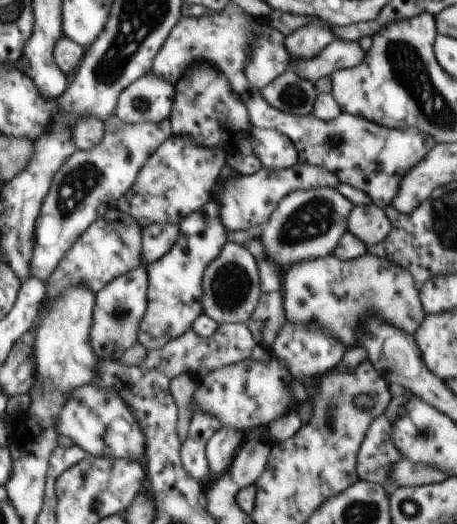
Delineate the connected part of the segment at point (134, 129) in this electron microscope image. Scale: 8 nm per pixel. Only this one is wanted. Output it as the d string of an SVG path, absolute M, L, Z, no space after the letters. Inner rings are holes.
M112 114L104 124L103 139L90 150L77 148L55 174L36 226L30 278L38 277L46 282L82 233L97 218L109 215L110 206L116 206L117 200L134 184L150 155L174 134L169 118L160 122L129 123Z

